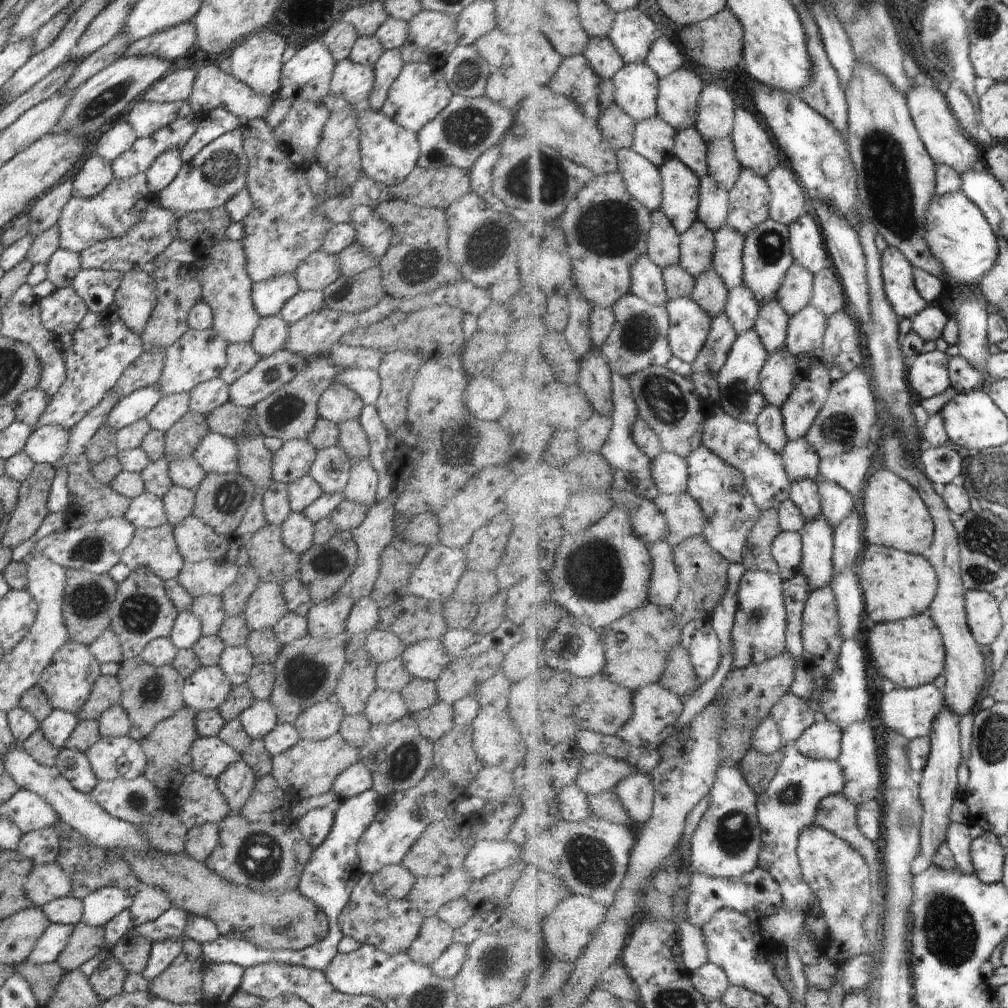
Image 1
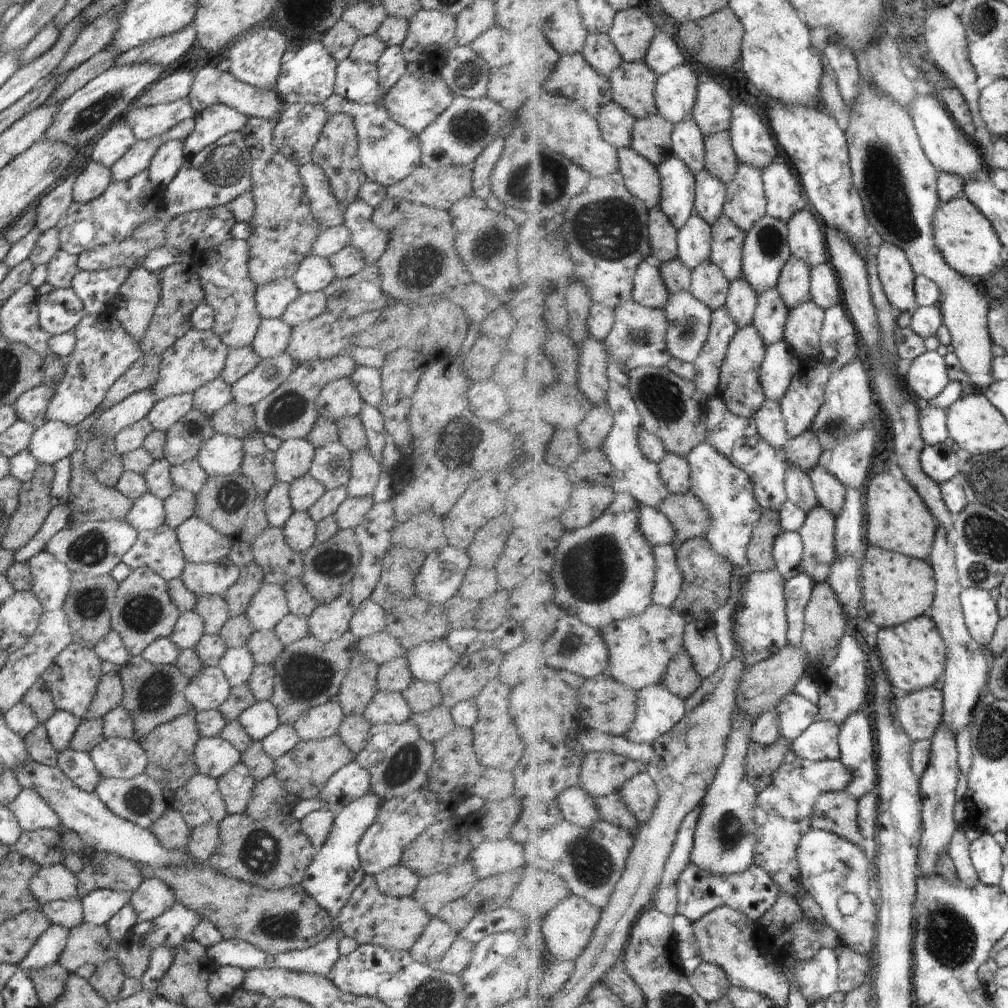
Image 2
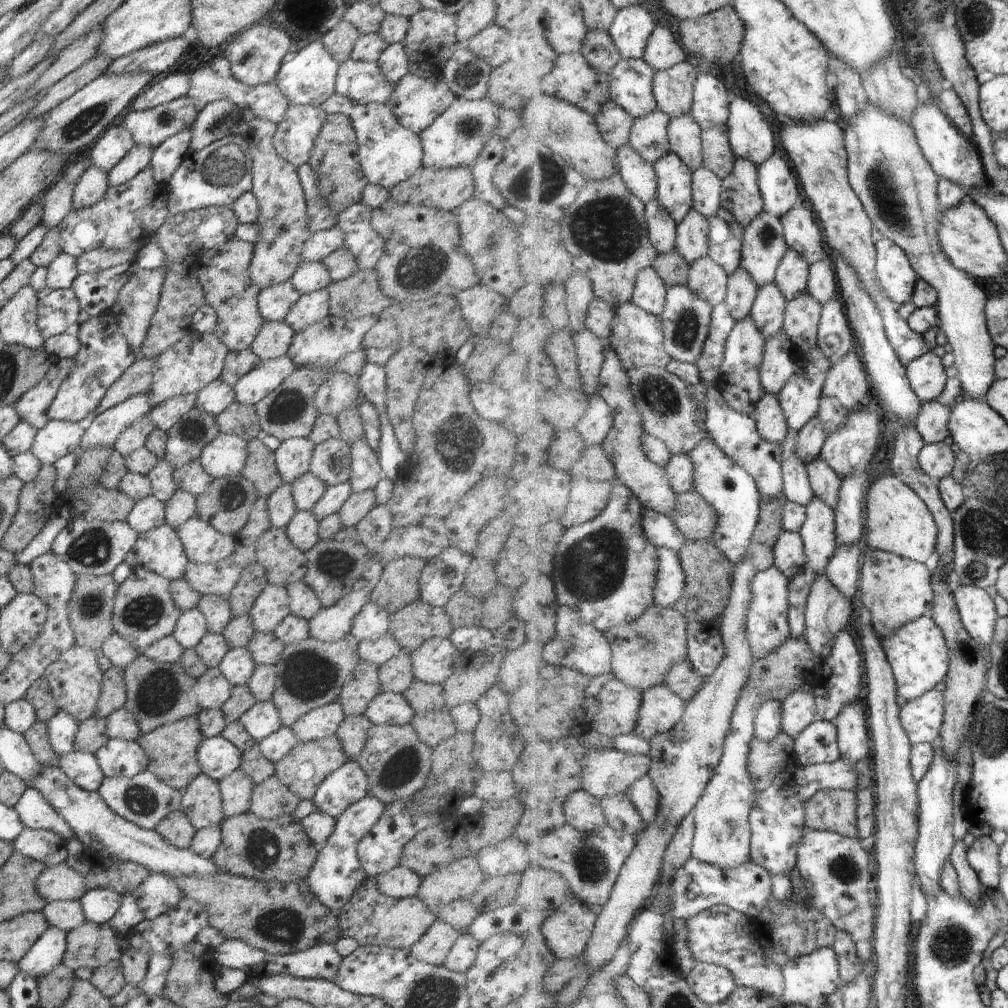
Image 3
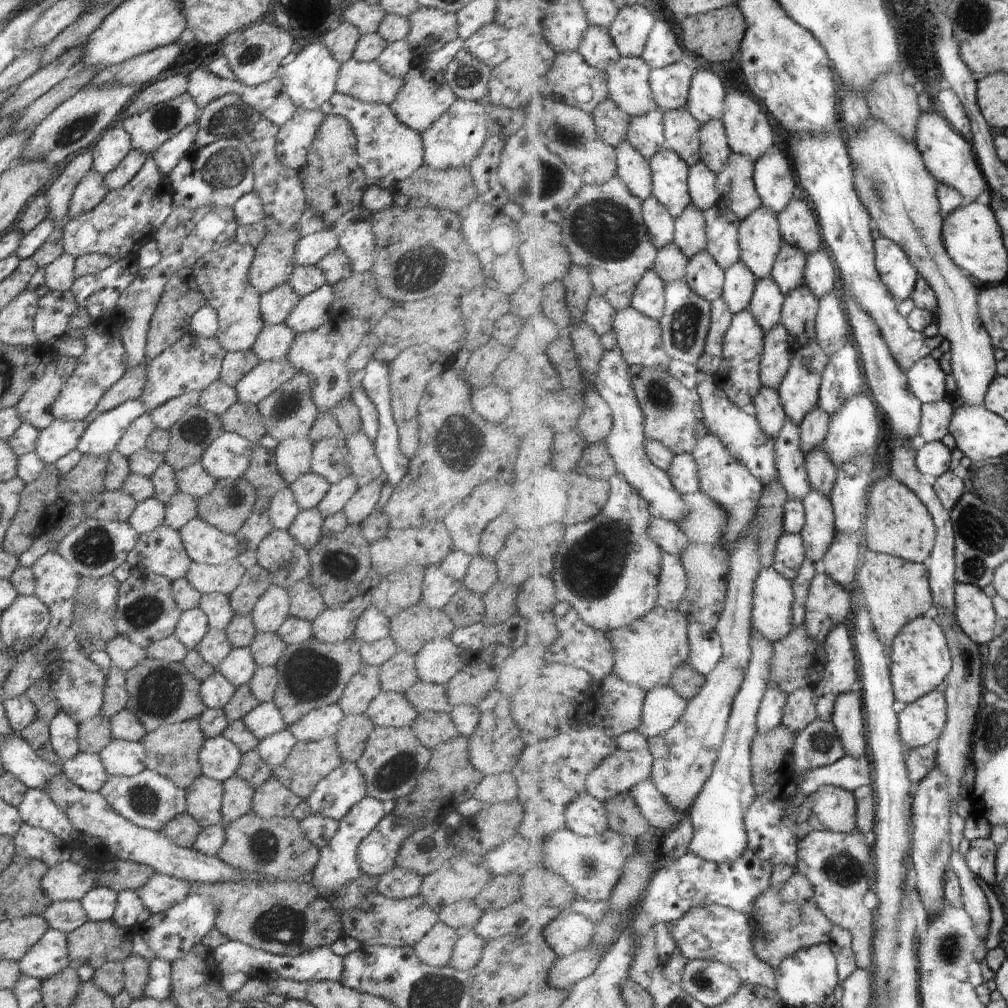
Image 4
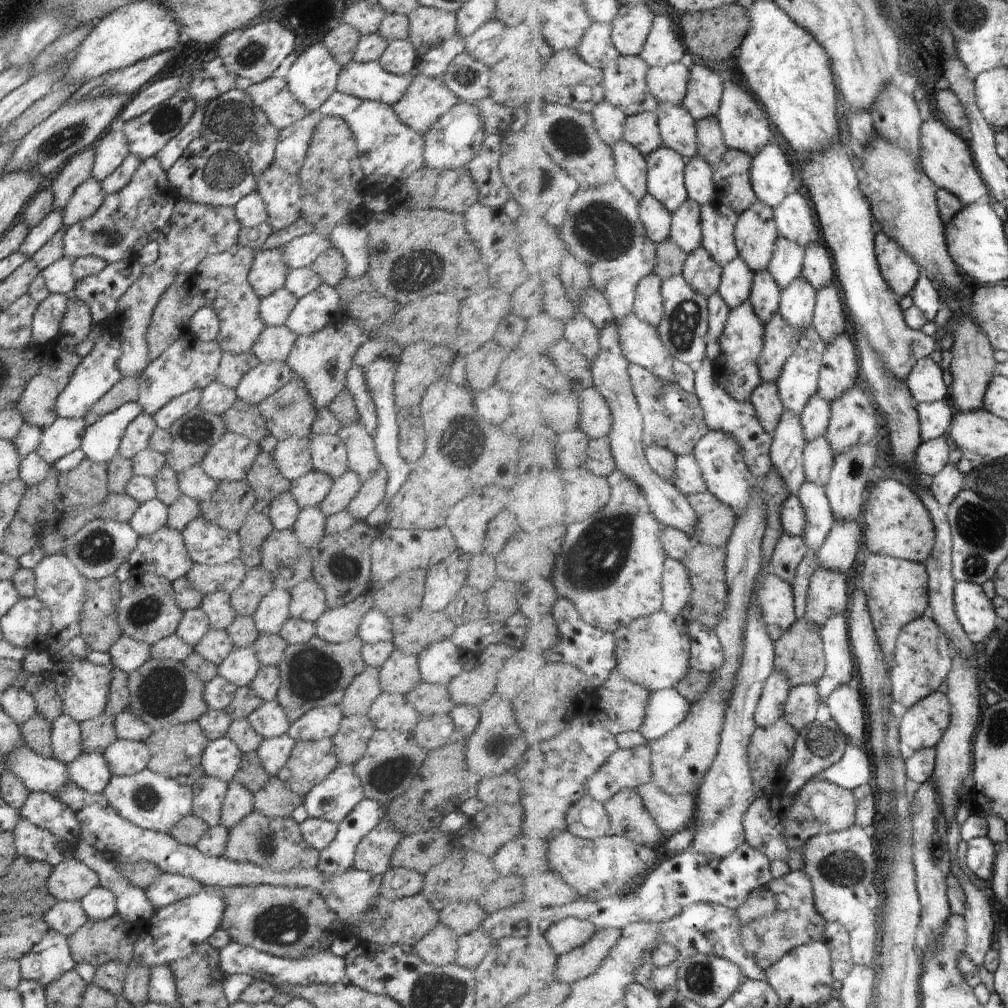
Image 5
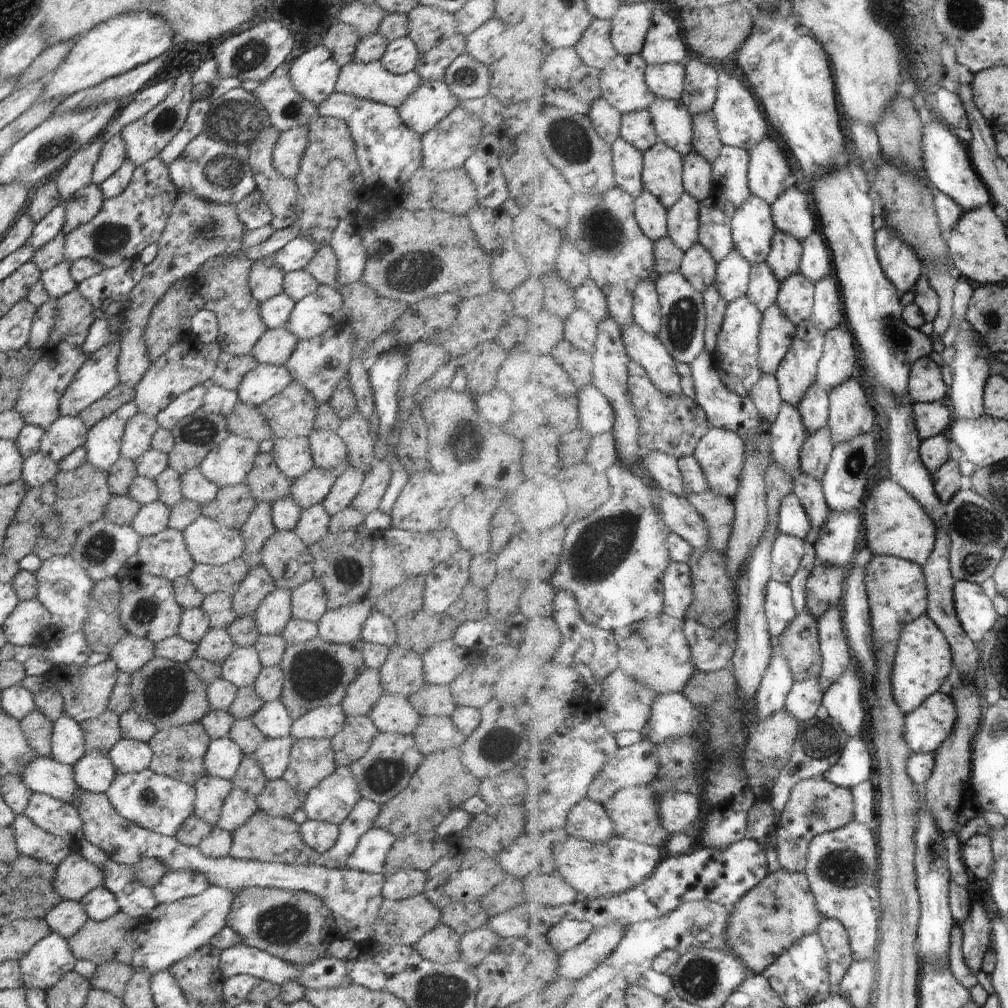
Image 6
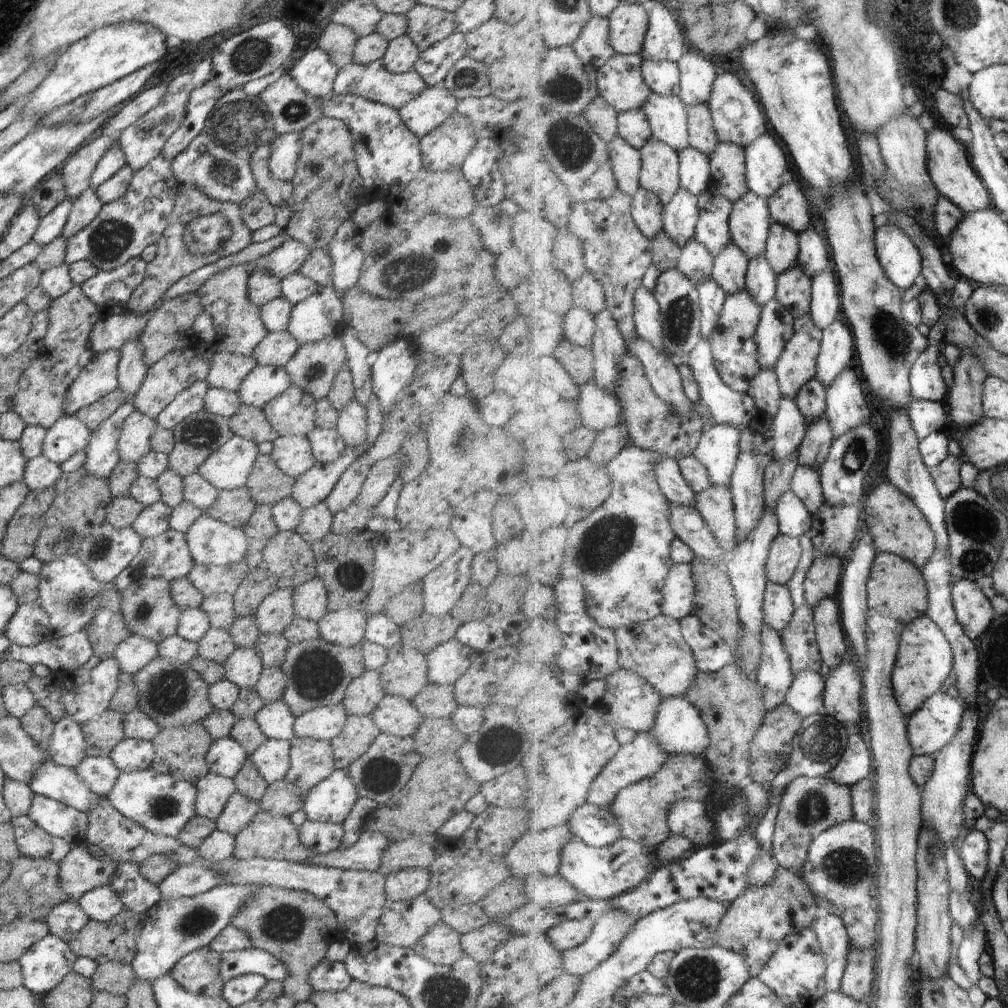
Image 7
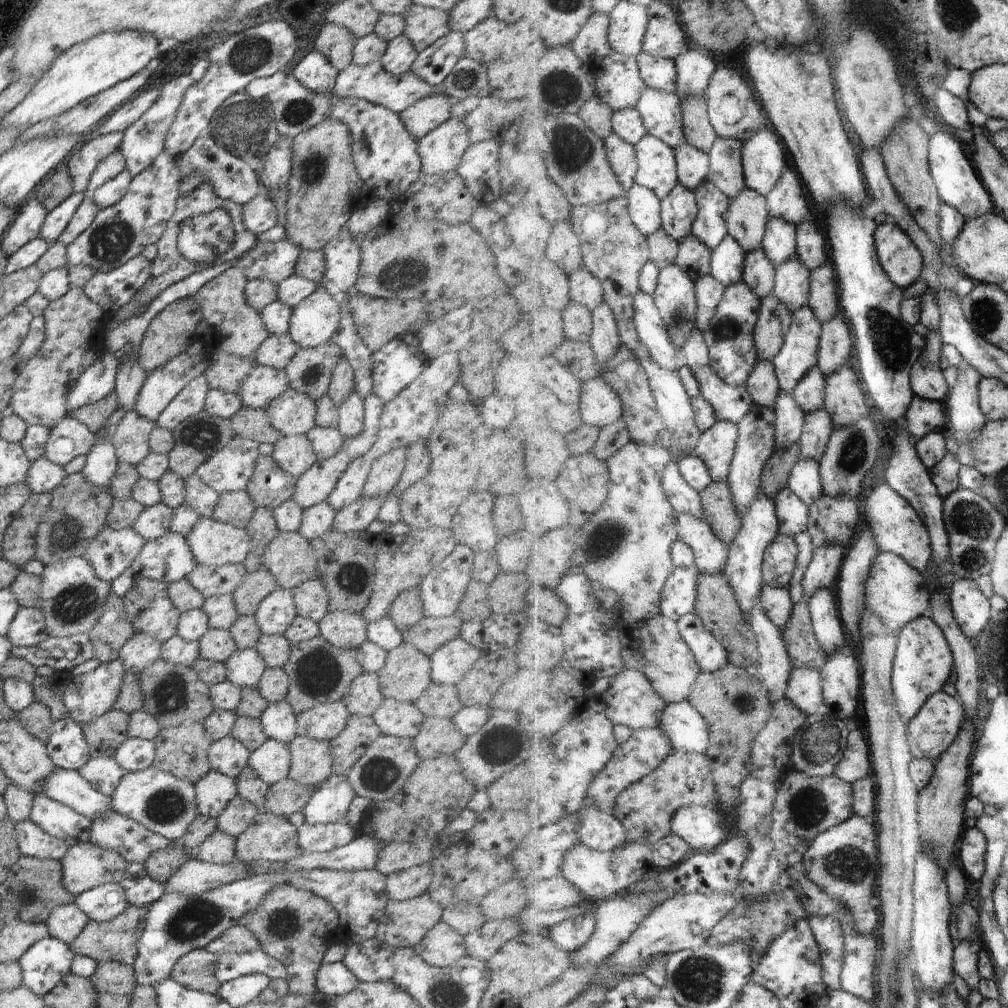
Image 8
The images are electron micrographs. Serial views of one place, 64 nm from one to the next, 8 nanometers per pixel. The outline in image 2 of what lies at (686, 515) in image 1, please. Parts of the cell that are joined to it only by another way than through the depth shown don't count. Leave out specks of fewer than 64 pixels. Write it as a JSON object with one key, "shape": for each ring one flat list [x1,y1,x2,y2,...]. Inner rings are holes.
{"shape":[[670,493,659,509,670,518,677,530,674,545,681,546,689,540,706,537,713,519,709,507,695,494]]}

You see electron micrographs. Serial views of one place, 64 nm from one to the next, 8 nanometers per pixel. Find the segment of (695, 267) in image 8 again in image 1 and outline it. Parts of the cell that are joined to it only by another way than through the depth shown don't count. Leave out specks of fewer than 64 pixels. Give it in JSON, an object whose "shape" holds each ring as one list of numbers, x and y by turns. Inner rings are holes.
{"shape":[[713,266,711,271,708,271,697,280,692,297,715,319,723,312,727,312,731,291,722,274]]}

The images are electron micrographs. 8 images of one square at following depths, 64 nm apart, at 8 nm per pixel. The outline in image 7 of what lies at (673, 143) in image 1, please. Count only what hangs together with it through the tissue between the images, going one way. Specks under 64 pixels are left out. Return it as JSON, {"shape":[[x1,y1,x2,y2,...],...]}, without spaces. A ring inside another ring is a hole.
{"shape":[[642,109,636,112,634,110,620,112,618,124,620,124,619,135,638,150,648,146,648,142,654,137,650,120]]}

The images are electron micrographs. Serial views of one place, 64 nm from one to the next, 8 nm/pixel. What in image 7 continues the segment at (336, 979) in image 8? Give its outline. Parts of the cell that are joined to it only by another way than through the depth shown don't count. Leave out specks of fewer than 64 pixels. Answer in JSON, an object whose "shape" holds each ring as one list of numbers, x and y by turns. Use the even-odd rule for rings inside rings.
{"shape":[[323,959,310,970,310,986,316,992,344,992,352,980,343,963]]}

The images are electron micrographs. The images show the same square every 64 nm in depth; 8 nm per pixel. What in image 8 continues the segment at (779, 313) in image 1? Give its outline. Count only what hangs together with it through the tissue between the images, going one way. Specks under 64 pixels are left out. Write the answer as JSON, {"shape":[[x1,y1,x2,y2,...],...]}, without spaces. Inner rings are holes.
{"shape":[[758,248,754,252,747,252,745,282,748,282,760,299,770,296,776,289,776,264,766,253,765,248]]}

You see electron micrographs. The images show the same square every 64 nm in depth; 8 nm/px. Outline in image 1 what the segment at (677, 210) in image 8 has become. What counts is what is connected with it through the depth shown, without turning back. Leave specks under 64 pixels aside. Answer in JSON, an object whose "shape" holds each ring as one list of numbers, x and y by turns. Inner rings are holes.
{"shape":[[698,220,682,238,681,265,698,280,713,269,717,247,715,232,702,220]]}

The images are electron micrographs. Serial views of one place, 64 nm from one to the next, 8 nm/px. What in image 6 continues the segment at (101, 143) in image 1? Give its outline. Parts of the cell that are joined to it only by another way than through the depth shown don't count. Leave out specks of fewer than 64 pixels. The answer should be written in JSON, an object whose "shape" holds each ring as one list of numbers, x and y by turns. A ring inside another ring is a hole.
{"shape":[[121,134,109,136,106,139,106,144,102,146,100,158,94,166,92,183,96,186,102,184,124,164,124,160,127,160,127,156]]}

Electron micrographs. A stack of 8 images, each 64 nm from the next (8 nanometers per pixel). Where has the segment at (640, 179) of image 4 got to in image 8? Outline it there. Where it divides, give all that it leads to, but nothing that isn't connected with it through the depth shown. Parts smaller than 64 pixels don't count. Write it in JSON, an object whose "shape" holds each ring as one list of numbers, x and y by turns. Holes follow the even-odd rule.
{"shape":[[612,132,608,138,604,138,604,144,608,150,611,164,615,168,620,181,626,186,626,191,632,190,637,184,636,178,640,169,636,147,624,141,617,133]]}

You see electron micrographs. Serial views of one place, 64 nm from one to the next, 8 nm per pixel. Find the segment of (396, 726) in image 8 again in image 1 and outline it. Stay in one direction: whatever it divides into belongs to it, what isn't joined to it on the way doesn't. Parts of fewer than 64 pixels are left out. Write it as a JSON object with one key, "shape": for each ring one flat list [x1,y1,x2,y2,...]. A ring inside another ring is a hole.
{"shape":[[377,689,369,696,364,713,372,725,387,725,410,712,401,693]]}

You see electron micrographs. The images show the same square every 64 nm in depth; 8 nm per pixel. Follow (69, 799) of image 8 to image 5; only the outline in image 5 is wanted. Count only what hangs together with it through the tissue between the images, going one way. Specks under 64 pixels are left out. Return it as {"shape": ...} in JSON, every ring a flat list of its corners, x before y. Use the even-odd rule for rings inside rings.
{"shape":[[24,743,5,758,6,770,15,774,29,791,59,795,69,780,68,769,63,762,36,754]]}

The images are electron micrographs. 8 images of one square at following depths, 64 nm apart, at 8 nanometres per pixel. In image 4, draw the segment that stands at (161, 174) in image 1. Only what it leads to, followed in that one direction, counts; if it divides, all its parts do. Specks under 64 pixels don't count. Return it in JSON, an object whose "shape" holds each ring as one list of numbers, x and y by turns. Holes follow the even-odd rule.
{"shape":[[197,122,188,125,150,154,162,176,167,177,180,162,180,157,194,147,197,132]]}

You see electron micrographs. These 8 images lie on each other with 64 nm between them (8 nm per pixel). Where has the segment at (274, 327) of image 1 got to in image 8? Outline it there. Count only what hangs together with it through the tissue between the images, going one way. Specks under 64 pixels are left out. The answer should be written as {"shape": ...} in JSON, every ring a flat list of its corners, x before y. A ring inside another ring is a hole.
{"shape":[[289,334,269,335,258,348,254,363,284,371,300,350]]}

